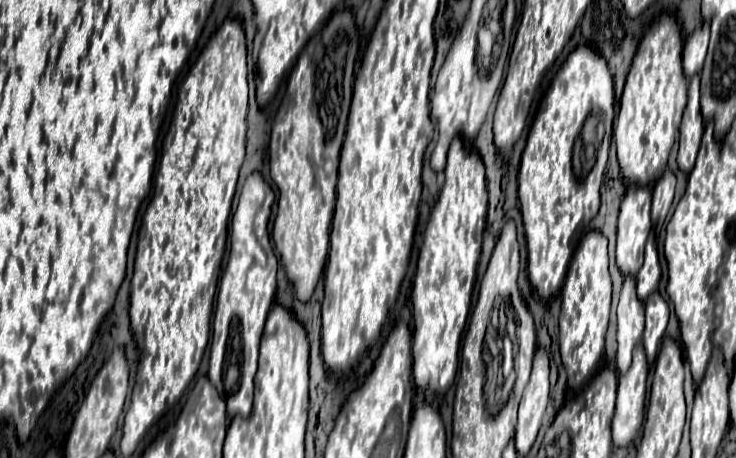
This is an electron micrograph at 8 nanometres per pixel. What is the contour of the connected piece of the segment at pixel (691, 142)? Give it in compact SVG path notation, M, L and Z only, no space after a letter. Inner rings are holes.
M694 75L690 79L688 105L684 109L684 117L682 117L682 125L680 125L678 167L684 173L690 173L694 167L702 131L704 131L704 121L702 121L702 113L700 113L700 75Z

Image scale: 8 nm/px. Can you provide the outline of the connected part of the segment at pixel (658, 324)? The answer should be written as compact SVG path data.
M654 291L648 299L646 299L646 329L644 329L644 349L646 349L646 357L648 363L654 363L660 343L662 343L662 335L664 329L668 325L668 303L660 297L658 291Z

